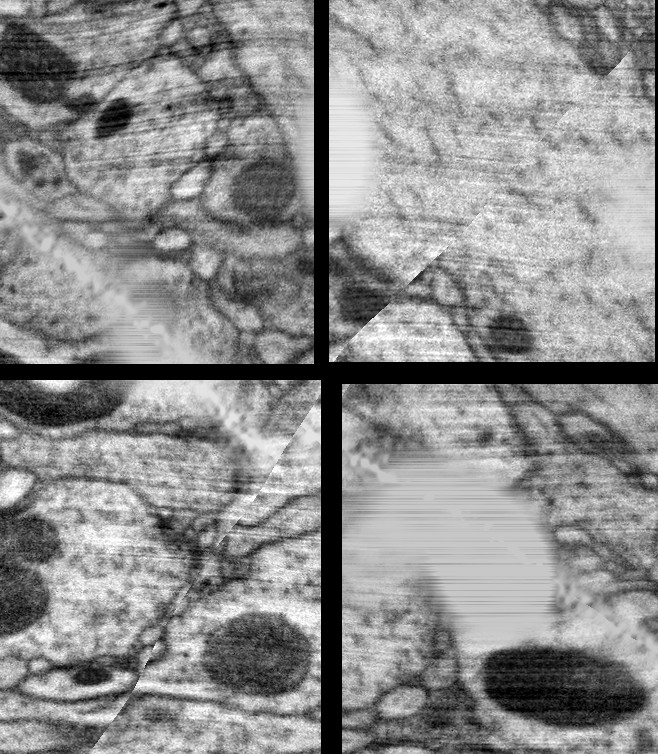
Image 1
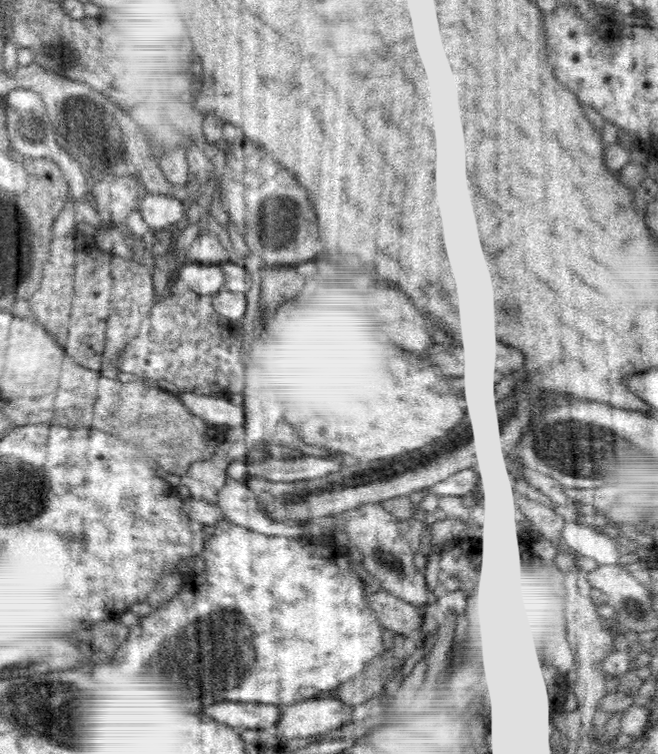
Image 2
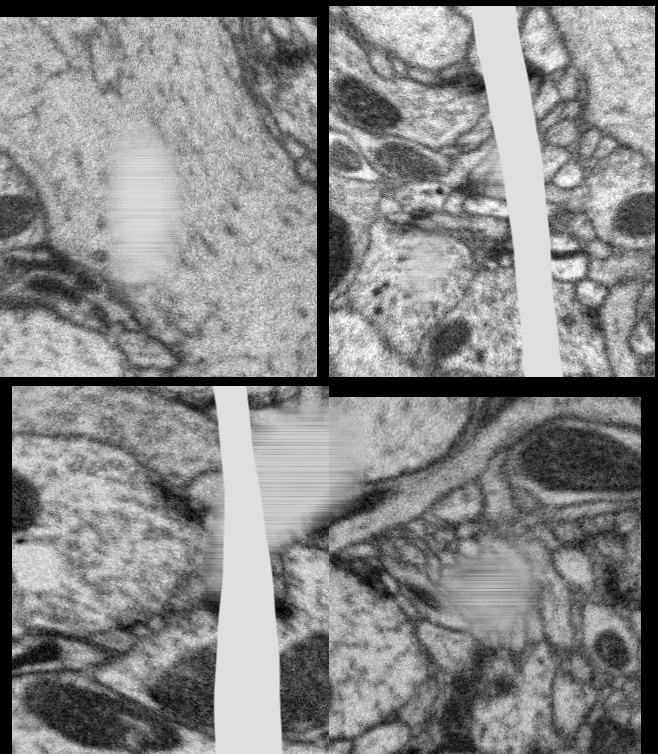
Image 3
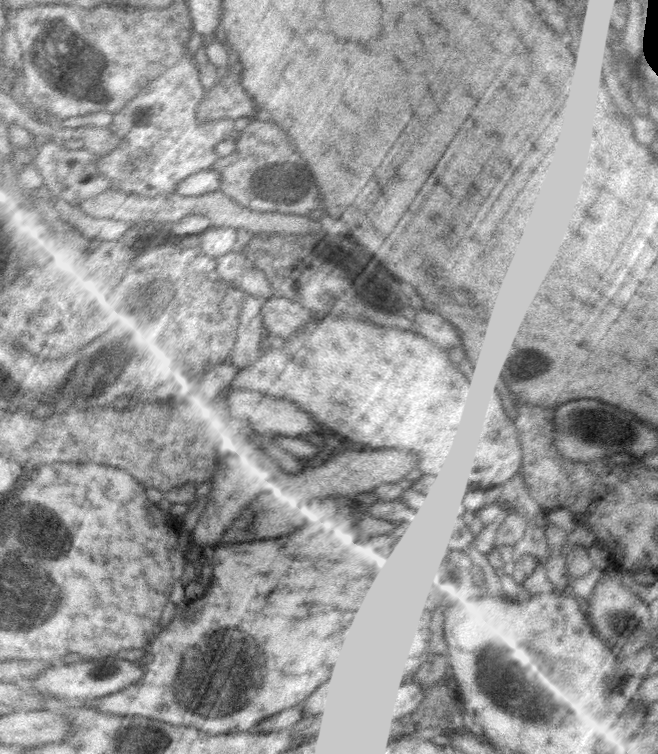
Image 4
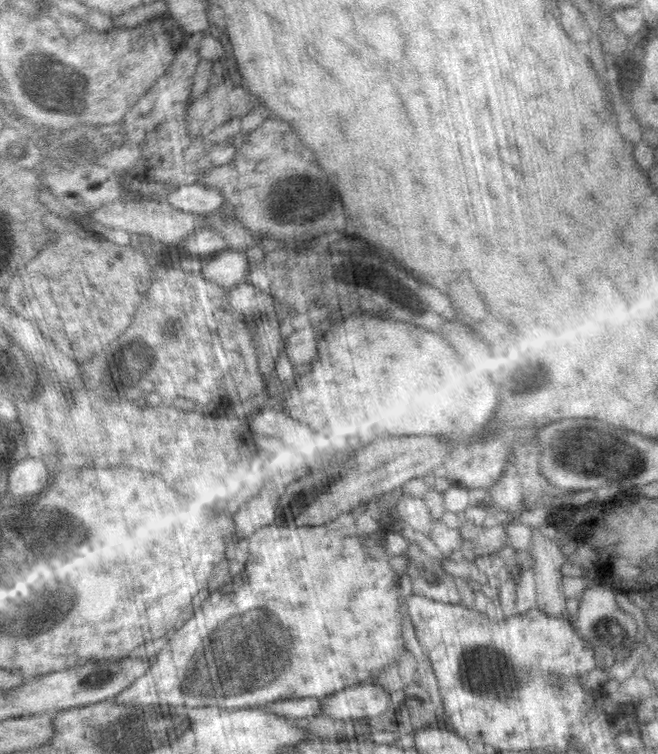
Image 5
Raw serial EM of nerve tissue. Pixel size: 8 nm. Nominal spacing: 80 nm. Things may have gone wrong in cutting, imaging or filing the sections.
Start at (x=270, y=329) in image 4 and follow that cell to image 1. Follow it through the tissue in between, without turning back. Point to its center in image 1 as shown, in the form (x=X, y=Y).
(x=279, y=352)

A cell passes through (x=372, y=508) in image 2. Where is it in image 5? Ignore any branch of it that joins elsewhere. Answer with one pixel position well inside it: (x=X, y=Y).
(x=430, y=580)

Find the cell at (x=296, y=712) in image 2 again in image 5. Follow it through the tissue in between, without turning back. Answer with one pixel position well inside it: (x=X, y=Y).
(x=364, y=701)

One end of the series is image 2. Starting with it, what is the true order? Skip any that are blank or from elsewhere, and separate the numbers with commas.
2, 3, 5, 4, 1

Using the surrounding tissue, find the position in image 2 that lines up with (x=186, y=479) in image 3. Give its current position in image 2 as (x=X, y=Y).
(x=180, y=469)

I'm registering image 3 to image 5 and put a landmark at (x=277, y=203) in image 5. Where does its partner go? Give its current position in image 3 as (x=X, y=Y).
(x=624, y=217)

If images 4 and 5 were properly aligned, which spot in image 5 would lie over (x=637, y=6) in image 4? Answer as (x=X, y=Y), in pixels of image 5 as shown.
(x=646, y=17)

